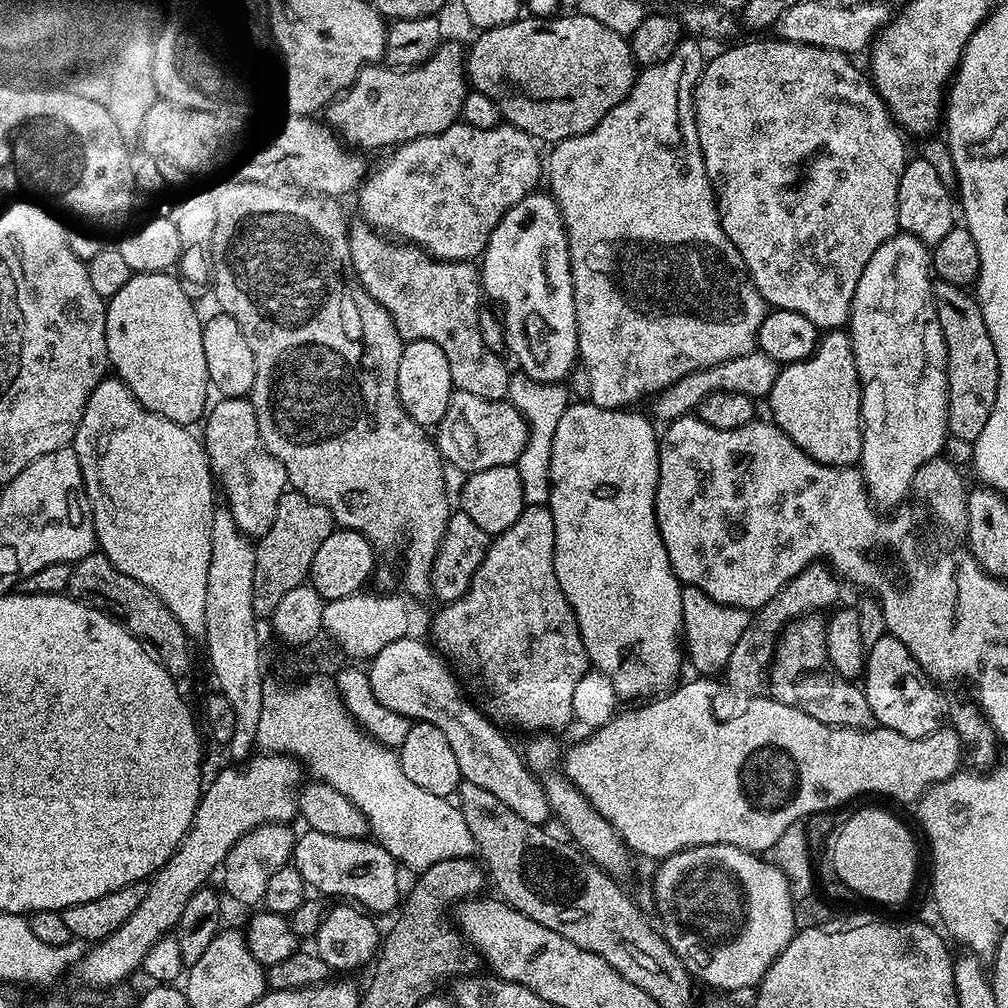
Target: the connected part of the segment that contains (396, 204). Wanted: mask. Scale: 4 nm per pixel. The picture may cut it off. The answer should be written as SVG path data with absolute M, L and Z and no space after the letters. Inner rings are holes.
M465 122L451 124L445 132L440 132L436 136L423 136L417 140L407 140L406 143L399 145L391 153L392 161L385 166L381 172L376 172L367 177L358 190L360 196L360 210L381 233L389 237L399 237L401 241L409 244L415 244L417 248L423 248L429 256L437 260L467 260L475 261L483 257L484 248L488 245L490 234L498 226L500 220L509 212L522 197L529 195L537 187L536 184L542 180L542 152L540 156L541 145L533 140L530 134L515 128L513 124L501 122L492 129L476 129L474 126Z

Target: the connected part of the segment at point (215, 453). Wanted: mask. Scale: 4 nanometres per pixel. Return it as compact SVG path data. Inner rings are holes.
M230 396L217 401L207 409L203 421L204 452L208 456L215 483L222 493L223 503L233 516L238 530L248 538L259 538L266 535L274 522L278 498L282 498L289 487L288 475L282 462L274 460L264 449L251 399Z

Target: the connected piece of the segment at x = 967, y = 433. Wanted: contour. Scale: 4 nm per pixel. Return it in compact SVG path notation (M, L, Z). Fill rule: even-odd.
M936 282L932 285L932 296L936 299L936 317L948 351L948 434L953 441L975 442L986 422L990 422L990 410L994 410L998 354L994 354L994 342L990 342L982 310L971 291Z

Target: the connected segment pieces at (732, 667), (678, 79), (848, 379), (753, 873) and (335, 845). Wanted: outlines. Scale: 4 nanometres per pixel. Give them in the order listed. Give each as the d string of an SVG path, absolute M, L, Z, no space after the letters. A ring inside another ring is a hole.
M813 562L807 564L781 592L774 594L768 604L763 604L751 617L745 633L729 656L726 667L729 686L740 692L752 692L748 694L759 693L756 691L765 687L772 654L782 629L801 614L816 614L824 610L820 608L831 609L840 596L839 583L841 581L827 563Z
M681 39L678 50L674 50L674 54L670 59L661 64L644 68L643 71L637 75L636 85L632 87L628 97L618 106L614 106L614 110L610 110L610 114L606 114L606 118L602 118L602 122L598 122L598 126L594 126L594 130L590 130L586 134L575 136L574 138L555 141L555 143L551 145L552 153L550 153L549 156L547 153L546 156L546 184L548 180L549 186L552 187L552 189L550 189L550 195L552 199L556 201L558 207L560 207L560 217L564 219L564 229L568 235L570 266L572 267L572 285L574 286L574 306L576 307L576 325L578 326L578 346L580 347L579 359L582 361L583 371L588 373L587 399L600 408L619 408L624 410L629 406L636 406L636 403L638 403L643 396L645 396L645 398L651 398L655 396L656 393L661 392L663 388L678 382L680 378L686 378L691 372L709 368L718 362L726 362L730 358L738 358L742 354L750 354L751 352L757 351L758 348L756 339L758 338L758 330L762 326L766 315L766 305L762 294L756 289L754 282L750 278L748 268L744 265L742 254L736 249L734 242L730 242L730 238L726 238L724 227L720 224L718 201L712 187L712 180L706 170L706 162L704 161L702 146L698 138L698 126L696 125L696 83L700 80L701 74L704 73L706 63L706 55L704 56L704 52L699 46L701 47L695 39Z
M825 331L823 335L819 337L815 352L810 353L804 360L783 365L778 374L778 378L774 380L774 386L768 391L766 403L768 403L769 410L772 411L772 416L770 416L771 423L777 424L810 458L814 458L820 464L829 464L835 468L850 468L859 465L860 455L862 454L862 430L864 429L863 424L860 423L860 375L858 374L856 363L854 362L852 339L848 336L847 331Z
M699 844L693 848L683 848L681 852L675 852L672 856L667 856L665 860L659 861L655 865L656 877L652 880L652 896L656 899L656 916L660 919L658 923L659 931L662 933L666 943L672 947L674 954L684 963L691 975L701 984L709 984L709 989L719 990L724 994L736 994L739 988L755 989L759 985L760 979L766 974L766 970L782 954L782 950L792 941L792 937L798 931L796 925L796 912L792 891L788 889L788 880L782 874L782 870L775 864L769 862L763 855L755 852L747 852L733 844Z
M304 830L304 833L301 831L297 835L296 844L292 847L291 863L302 874L309 889L317 888L320 892L336 896L332 898L355 902L372 914L388 912L392 907L395 909L402 896L400 880L396 877L398 865L395 858L372 838L334 838L334 834Z

